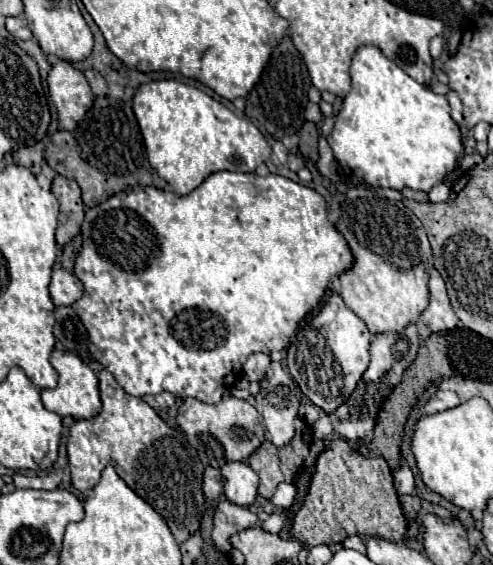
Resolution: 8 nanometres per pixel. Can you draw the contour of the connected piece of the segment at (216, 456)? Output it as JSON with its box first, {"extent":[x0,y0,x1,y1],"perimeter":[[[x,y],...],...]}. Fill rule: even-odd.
{"extent":[176,395,264,467],"perimeter":[[[234,395],[222,397],[214,405],[206,405],[198,399],[184,399],[178,407],[176,421],[186,433],[190,445],[196,449],[198,459],[204,465],[212,467],[220,467],[222,461],[226,463],[232,459],[246,461],[250,453],[264,441],[264,429],[258,421],[258,411],[248,401],[238,399]]]}

